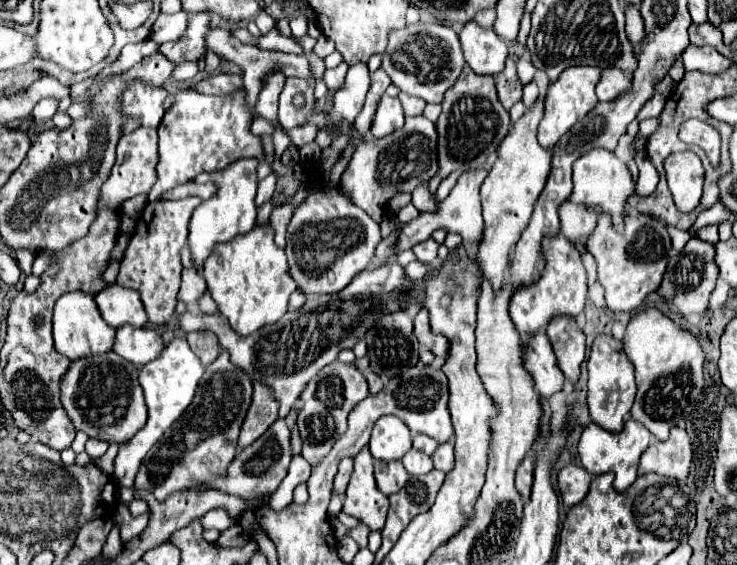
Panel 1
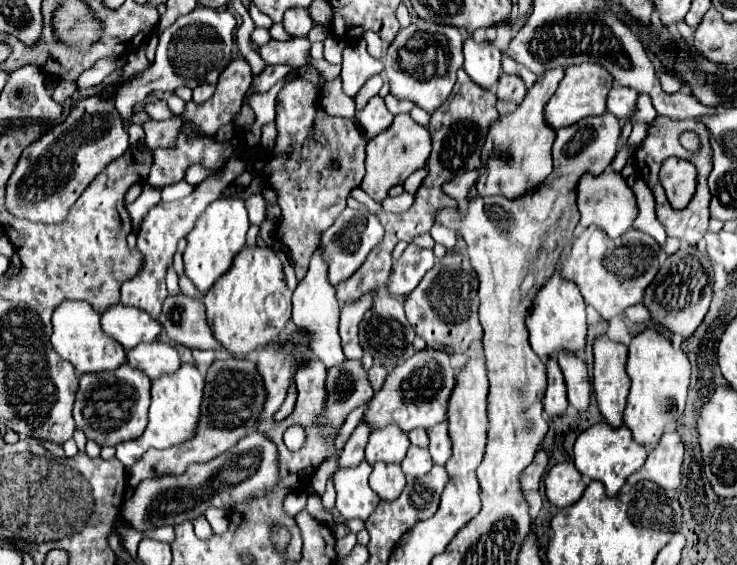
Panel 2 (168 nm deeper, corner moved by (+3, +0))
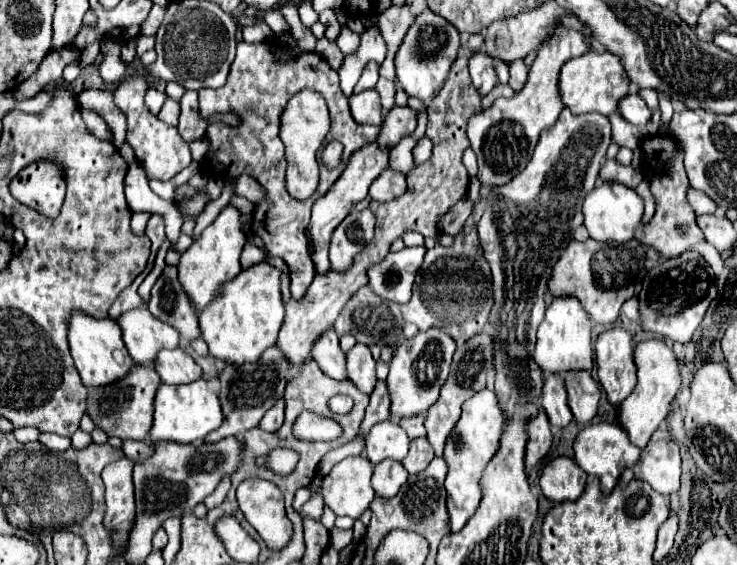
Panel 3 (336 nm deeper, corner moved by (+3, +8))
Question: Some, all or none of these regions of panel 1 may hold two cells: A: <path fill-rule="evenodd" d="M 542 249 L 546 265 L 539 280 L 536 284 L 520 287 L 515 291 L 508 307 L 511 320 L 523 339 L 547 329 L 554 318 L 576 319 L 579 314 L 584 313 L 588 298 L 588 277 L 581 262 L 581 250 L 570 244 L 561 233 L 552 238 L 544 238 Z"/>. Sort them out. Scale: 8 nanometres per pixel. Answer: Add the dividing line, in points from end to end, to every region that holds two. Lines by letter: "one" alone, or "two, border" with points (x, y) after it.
A: one

